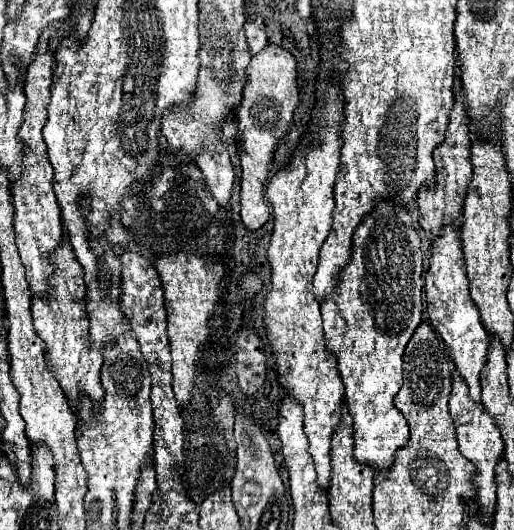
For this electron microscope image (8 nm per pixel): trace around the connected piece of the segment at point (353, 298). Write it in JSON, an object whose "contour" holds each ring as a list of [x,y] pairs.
{"contour":[[[380,202],[376,206],[376,212],[368,216],[368,220],[364,220],[356,234],[354,234],[354,248],[352,248],[352,258],[348,262],[348,268],[344,268],[342,272],[342,278],[338,280],[338,290],[322,304],[322,318],[324,318],[324,336],[326,336],[326,352],[330,358],[334,358],[338,362],[338,372],[340,372],[340,378],[344,382],[344,390],[346,390],[346,408],[354,420],[354,458],[360,462],[360,464],[368,464],[370,468],[386,474],[392,466],[394,466],[394,454],[404,448],[408,442],[410,442],[410,432],[408,432],[408,422],[406,418],[400,414],[400,410],[392,404],[394,396],[398,394],[398,390],[402,388],[402,382],[404,382],[404,376],[402,376],[402,356],[404,356],[404,348],[408,344],[408,340],[412,338],[414,330],[418,328],[418,324],[422,322],[420,314],[422,314],[422,252],[420,252],[420,234],[416,232],[416,220],[414,220],[414,214],[416,214],[416,206],[410,206],[404,208],[400,204],[394,204],[394,202]]]}

